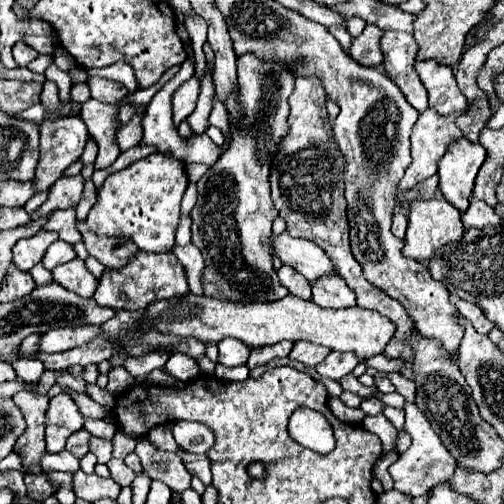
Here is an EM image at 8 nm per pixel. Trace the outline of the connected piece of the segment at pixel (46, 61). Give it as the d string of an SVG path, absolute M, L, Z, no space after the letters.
M38 55L27 68L39 74L43 74L47 67L54 61L53 55Z

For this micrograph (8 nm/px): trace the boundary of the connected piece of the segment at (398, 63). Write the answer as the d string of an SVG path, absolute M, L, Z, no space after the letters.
M388 30L382 36L382 52L384 52L384 68L386 74L394 80L394 84L402 90L406 100L420 112L428 108L428 92L422 88L422 80L414 70L418 42L412 34Z

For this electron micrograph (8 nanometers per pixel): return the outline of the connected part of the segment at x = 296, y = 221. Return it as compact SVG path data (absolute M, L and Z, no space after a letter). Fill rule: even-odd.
M306 76L296 80L296 88L290 96L290 134L284 138L280 150L278 150L278 162L272 166L270 182L272 182L272 200L278 208L280 216L286 220L286 230L294 238L306 238L316 242L326 256L332 260L336 272L346 280L350 290L354 290L358 298L360 308L378 310L382 316L390 318L396 324L396 334L386 346L386 356L390 358L404 358L406 370L402 376L412 376L412 350L408 346L410 330L414 328L414 322L410 320L408 312L402 308L402 304L378 288L374 288L364 276L362 268L356 262L356 258L350 252L350 226L346 216L346 198L342 192L342 152L338 152L338 144L334 144L332 138L332 126L334 122L328 118L326 110L326 90L322 88L322 80L318 76ZM276 168L278 168L278 180L276 180Z

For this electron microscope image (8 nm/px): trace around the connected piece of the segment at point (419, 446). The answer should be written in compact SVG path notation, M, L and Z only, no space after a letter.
M404 404L404 410L406 410L404 428L412 436L412 446L406 452L402 452L396 462L390 466L390 474L394 478L396 490L400 490L400 492L404 492L408 496L422 496L434 484L446 482L450 478L450 474L454 472L456 462L450 456L450 452L444 448L438 434L430 428L430 422L426 420L426 416L422 416L422 412L418 412L416 404Z

